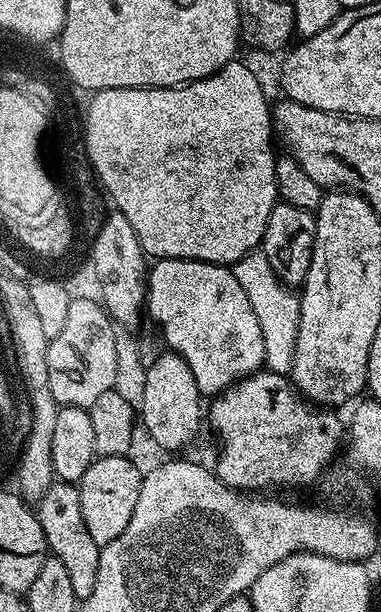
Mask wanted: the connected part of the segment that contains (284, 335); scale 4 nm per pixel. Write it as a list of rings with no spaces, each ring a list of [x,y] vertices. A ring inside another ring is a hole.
[[[260,249],[244,255],[238,263],[232,264],[231,270],[239,285],[243,285],[243,293],[247,293],[247,301],[251,301],[255,317],[259,317],[259,329],[263,329],[264,366],[275,373],[288,376],[293,365],[293,350],[299,331],[300,294],[278,279],[271,269],[269,258]]]

